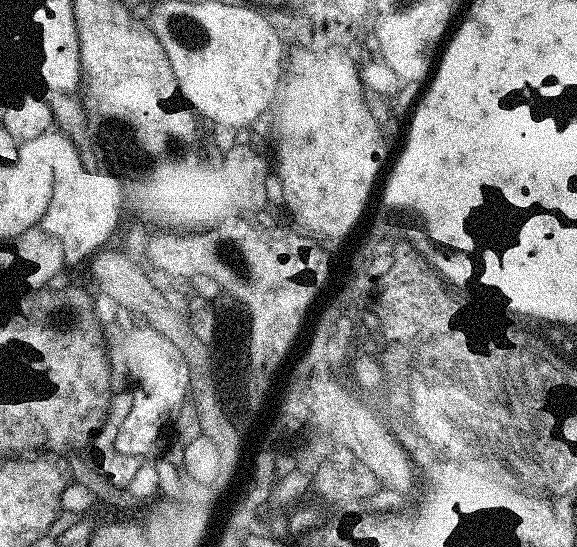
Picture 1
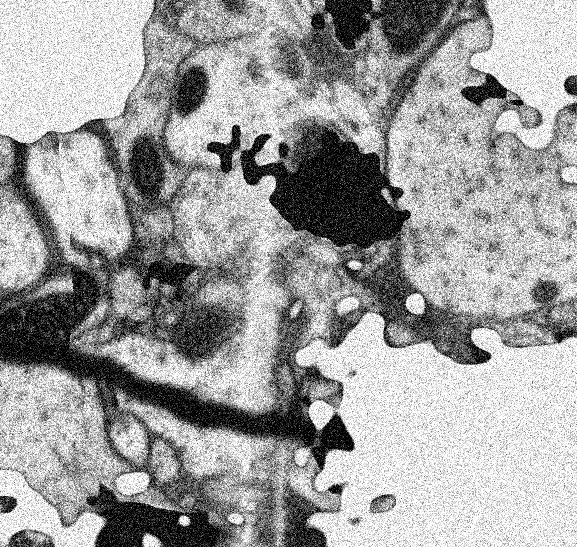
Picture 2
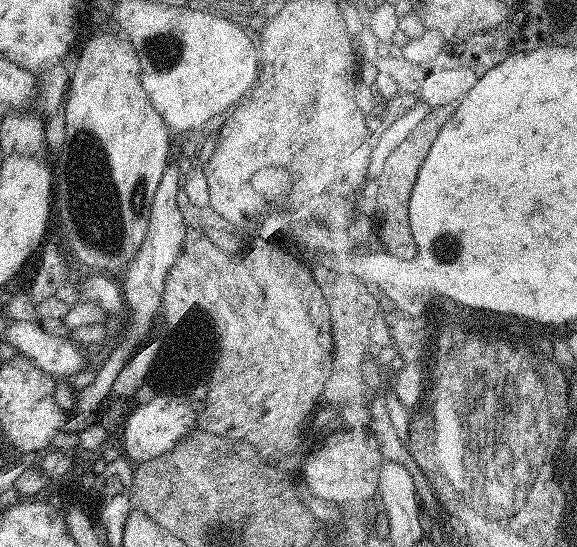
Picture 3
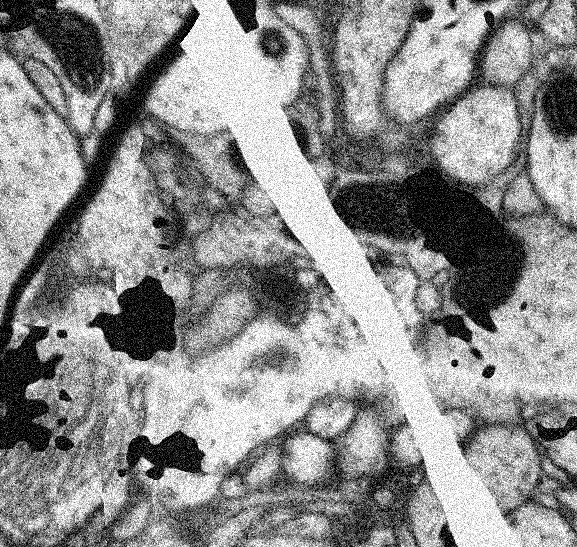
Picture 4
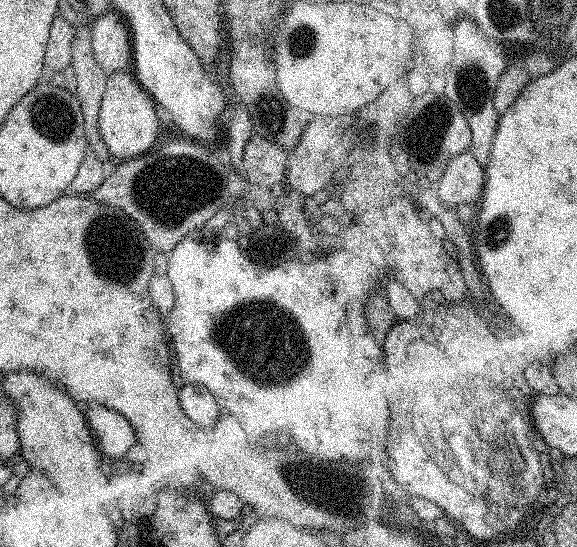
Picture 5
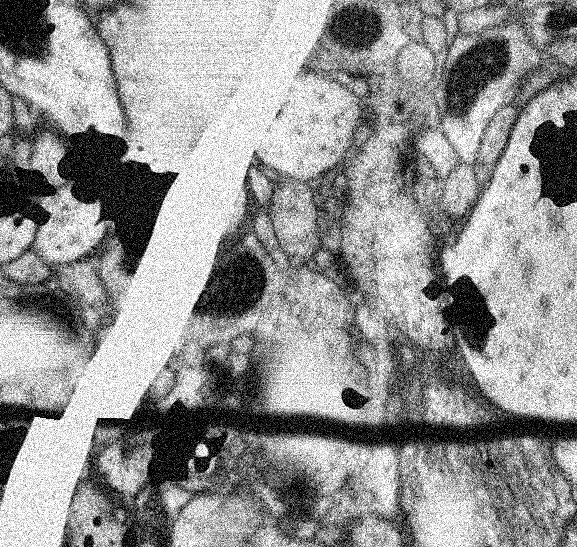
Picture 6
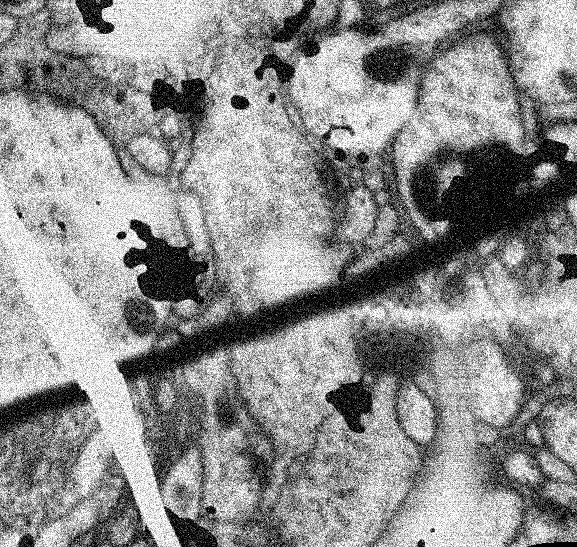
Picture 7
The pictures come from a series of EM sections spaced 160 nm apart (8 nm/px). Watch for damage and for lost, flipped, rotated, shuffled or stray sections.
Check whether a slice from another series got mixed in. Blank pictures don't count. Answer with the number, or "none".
none

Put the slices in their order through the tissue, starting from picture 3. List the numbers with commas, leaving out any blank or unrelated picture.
3, 7, 1, 6, 4, 5, 2

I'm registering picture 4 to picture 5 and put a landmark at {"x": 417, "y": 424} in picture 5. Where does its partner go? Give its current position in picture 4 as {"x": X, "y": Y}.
{"x": 117, "y": 456}

